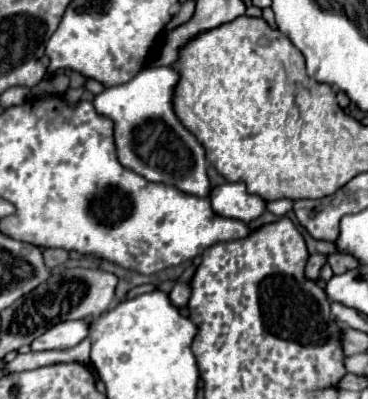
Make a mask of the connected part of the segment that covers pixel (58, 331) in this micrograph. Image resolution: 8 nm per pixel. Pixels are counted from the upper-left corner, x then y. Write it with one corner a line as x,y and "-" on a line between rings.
78,319
78,321
66,321
54,325
50,331
40,335
38,339
32,341
32,351
44,351
44,349
70,349
76,347
86,335
88,335
88,321

